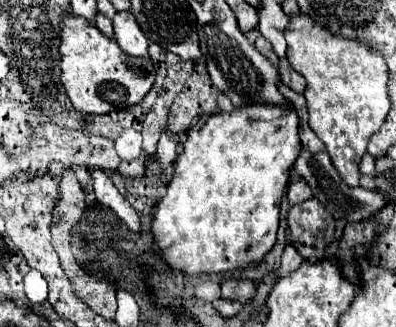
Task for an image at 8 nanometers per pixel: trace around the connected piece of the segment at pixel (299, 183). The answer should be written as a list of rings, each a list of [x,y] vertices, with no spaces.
[[[301,178],[301,180],[295,180],[289,184],[289,190],[287,190],[287,198],[291,204],[299,204],[299,202],[305,202],[313,196],[313,192],[309,190],[309,184]]]

